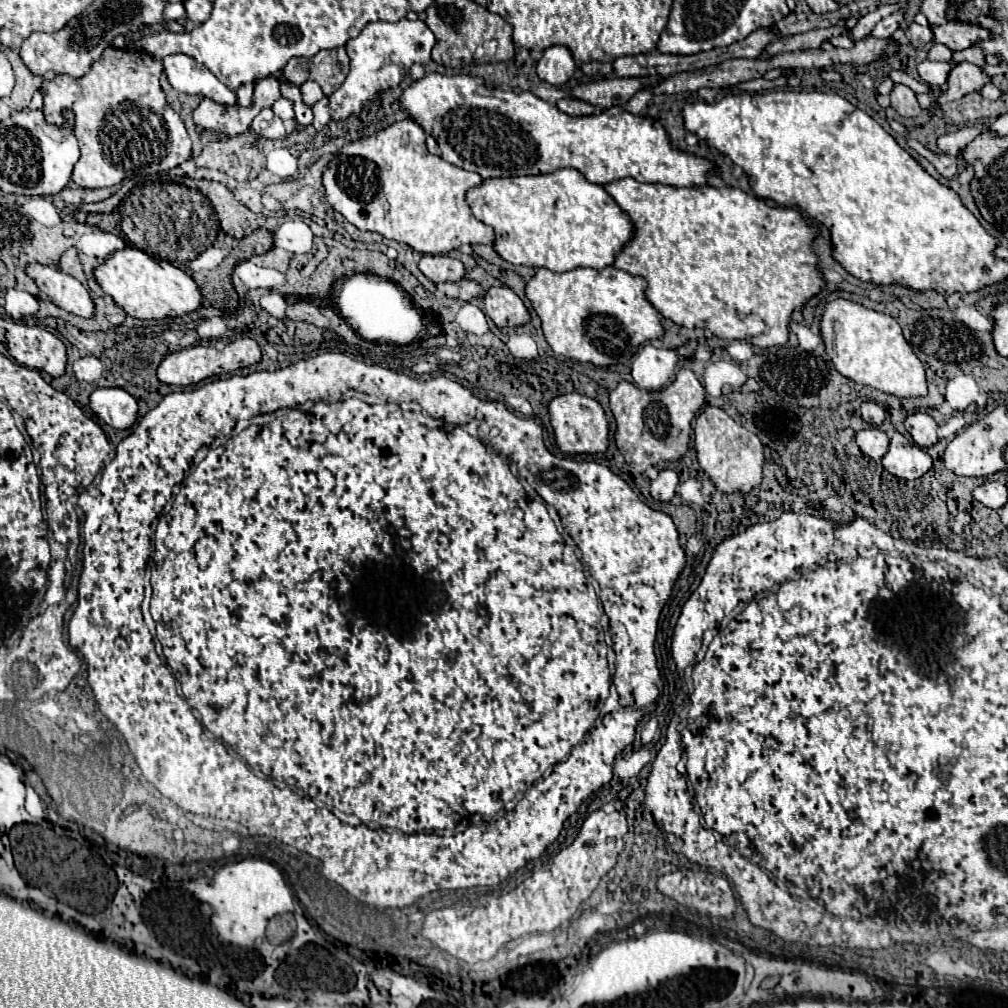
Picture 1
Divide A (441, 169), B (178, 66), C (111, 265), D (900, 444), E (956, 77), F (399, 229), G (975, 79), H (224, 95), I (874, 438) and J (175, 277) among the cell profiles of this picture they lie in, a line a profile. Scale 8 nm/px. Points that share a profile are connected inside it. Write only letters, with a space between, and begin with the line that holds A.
A F
B H
C J
D
E G
I

